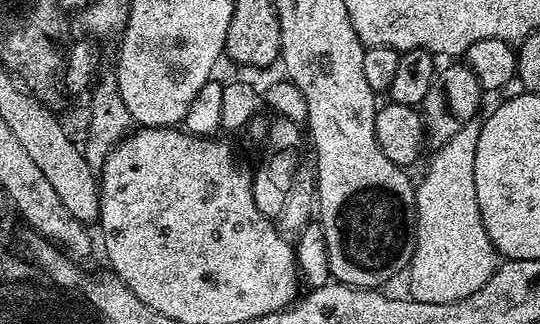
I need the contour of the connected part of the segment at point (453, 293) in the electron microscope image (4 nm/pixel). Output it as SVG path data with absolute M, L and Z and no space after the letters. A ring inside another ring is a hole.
M473 119L443 147L431 154L432 162L416 185L415 245L412 264L406 269L411 300L454 303L474 295L494 275L496 248L478 211L474 187L474 151L478 151L480 121Z

